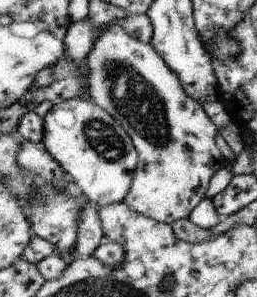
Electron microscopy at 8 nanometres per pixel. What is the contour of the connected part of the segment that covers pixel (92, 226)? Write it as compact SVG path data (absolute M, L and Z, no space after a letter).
M92 202L83 207L75 256L84 258L95 256L101 244L107 240L99 208Z

